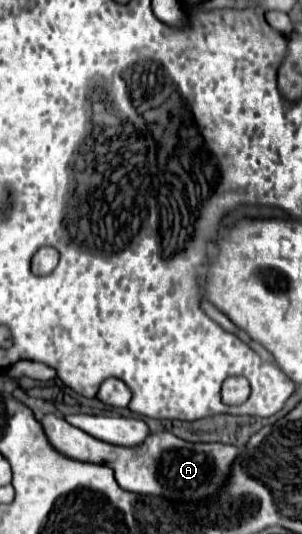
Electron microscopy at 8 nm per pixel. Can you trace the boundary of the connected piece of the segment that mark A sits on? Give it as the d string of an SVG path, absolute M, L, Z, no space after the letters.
M54 413L44 415L40 423L50 445L54 445L58 453L76 461L98 463L98 465L104 463L112 467L118 485L138 495L158 495L176 501L196 499L196 503L208 501L208 497L218 495L220 489L226 487L232 473L234 459L238 457L238 449L234 445L188 443L168 431L150 433L146 441L138 447L118 447L118 445L104 443L100 439L92 439L92 435L84 433L82 429L76 429L74 425L64 421L64 417L58 417Z

